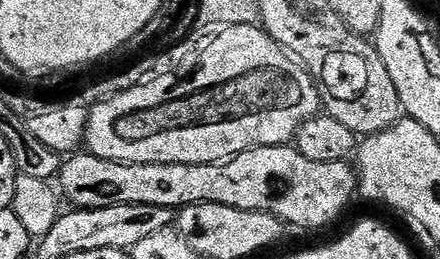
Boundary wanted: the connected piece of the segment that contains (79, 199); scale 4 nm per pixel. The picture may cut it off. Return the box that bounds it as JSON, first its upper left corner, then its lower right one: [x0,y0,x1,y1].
[59,144,358,230]

